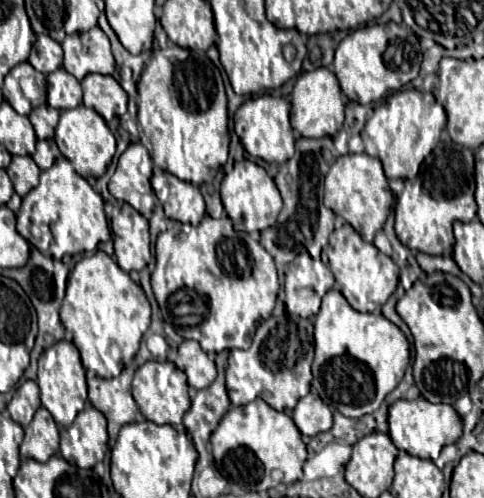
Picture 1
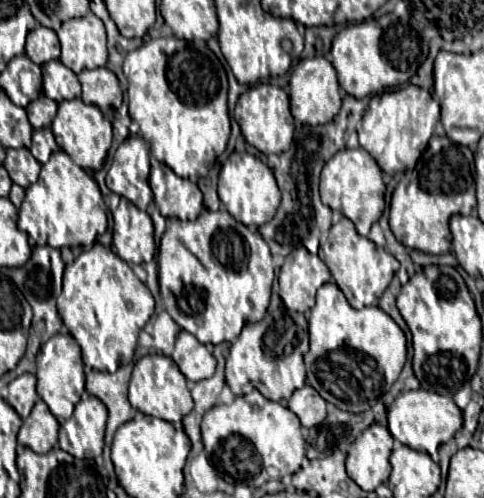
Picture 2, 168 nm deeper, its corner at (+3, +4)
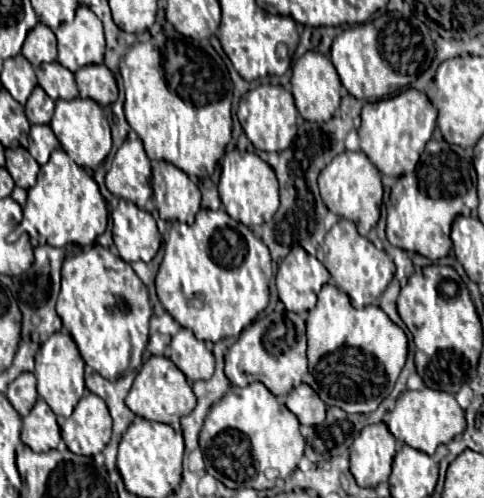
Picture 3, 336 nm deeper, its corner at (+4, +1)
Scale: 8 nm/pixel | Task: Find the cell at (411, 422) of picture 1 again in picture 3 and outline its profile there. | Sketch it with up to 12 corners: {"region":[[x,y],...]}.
{"region":[[405,390],[387,426],[397,440],[433,456],[461,434],[453,394]]}

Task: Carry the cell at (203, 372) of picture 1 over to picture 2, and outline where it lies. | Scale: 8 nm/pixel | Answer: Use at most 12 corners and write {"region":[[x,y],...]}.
{"region":[[188,331],[172,359],[190,381],[214,375],[216,359]]}

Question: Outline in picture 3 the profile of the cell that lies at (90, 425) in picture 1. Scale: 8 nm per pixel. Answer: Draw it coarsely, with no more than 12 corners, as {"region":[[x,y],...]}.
{"region":[[87,392],[61,426],[67,448],[99,454],[111,438],[107,404]]}

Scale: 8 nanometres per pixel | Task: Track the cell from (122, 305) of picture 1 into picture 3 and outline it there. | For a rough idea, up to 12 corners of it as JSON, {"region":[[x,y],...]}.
{"region":[[101,244],[65,258],[57,314],[85,364],[141,364],[153,316]]}

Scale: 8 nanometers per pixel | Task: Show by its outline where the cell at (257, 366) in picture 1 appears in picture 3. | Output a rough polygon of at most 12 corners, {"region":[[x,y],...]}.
{"region":[[259,316],[227,350],[235,386],[287,396],[307,372],[303,322]]}

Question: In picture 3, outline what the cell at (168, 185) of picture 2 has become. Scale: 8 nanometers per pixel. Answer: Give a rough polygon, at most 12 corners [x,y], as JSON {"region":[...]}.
{"region":[[154,160],[159,217],[191,226],[201,206],[197,184]]}

